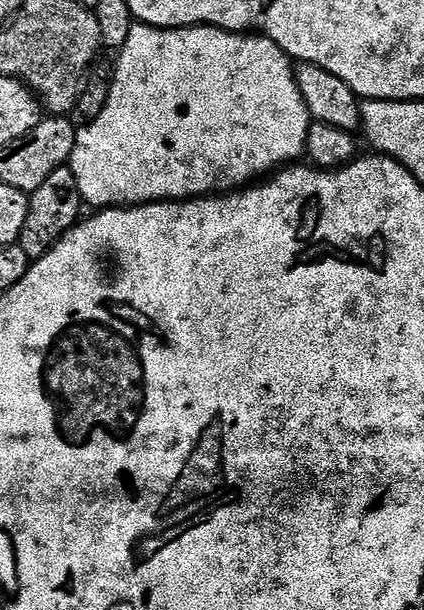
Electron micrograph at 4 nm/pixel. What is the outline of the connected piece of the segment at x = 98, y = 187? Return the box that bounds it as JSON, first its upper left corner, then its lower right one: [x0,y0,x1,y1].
[68,22,311,209]

